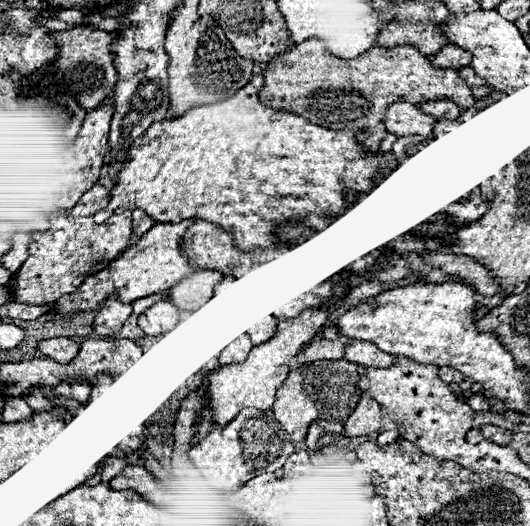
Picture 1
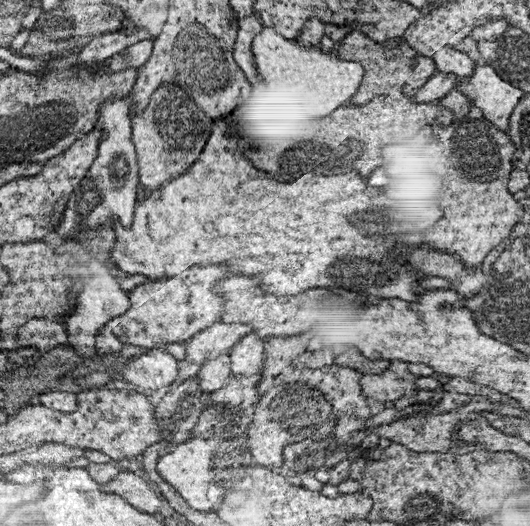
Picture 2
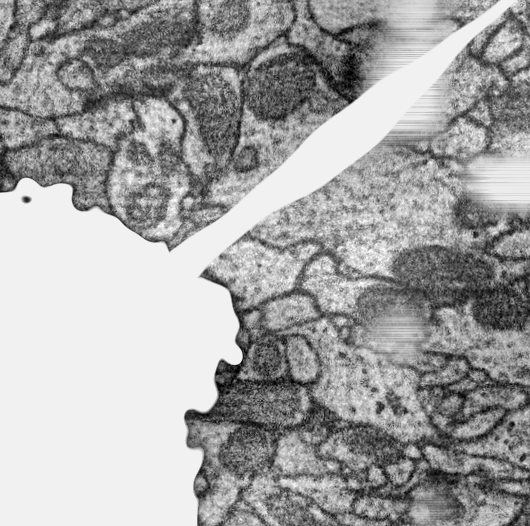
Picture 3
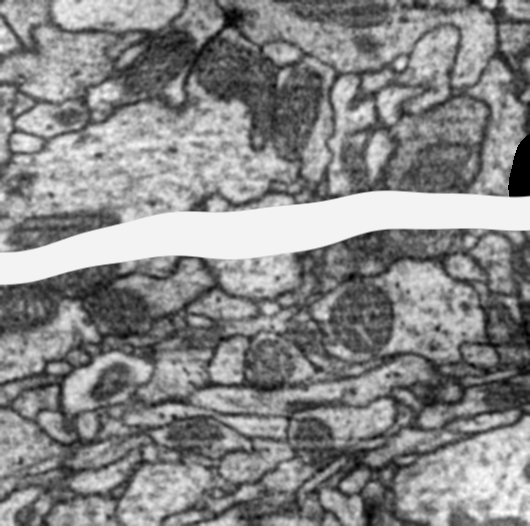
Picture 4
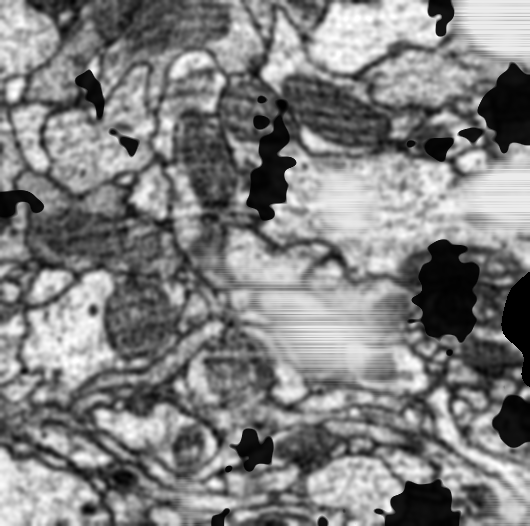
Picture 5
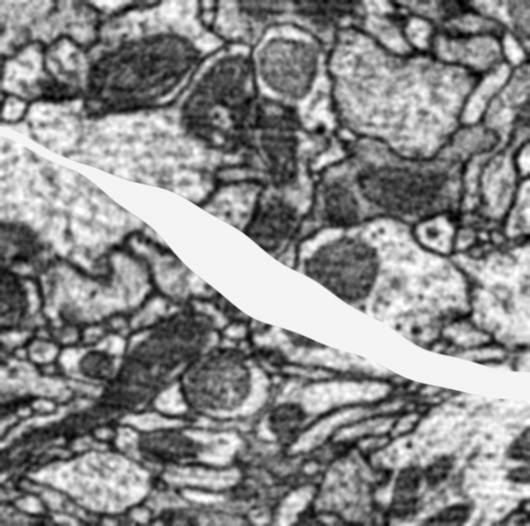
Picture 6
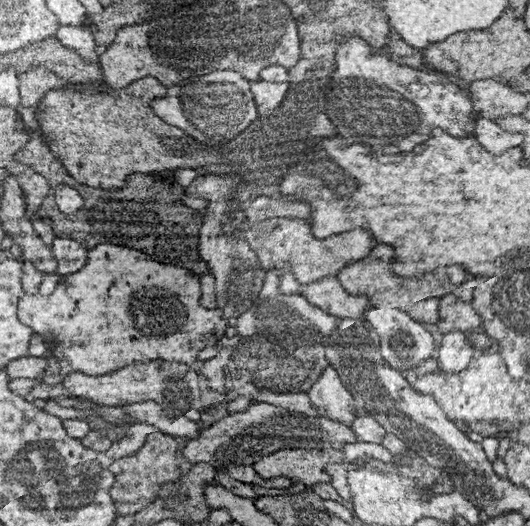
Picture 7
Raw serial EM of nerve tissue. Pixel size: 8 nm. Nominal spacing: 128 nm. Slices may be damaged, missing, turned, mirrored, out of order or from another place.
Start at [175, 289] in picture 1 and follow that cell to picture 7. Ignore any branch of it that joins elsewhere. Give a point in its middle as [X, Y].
[328, 294]

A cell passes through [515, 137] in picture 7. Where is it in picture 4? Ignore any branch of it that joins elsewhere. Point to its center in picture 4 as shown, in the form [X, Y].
[22, 143]

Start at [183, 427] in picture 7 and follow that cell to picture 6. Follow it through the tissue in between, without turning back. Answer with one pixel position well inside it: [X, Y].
[377, 427]

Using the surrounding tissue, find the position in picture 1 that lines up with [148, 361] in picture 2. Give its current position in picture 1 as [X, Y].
[149, 303]

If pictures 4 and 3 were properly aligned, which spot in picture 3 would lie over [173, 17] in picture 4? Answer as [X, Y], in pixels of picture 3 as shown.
[327, 24]

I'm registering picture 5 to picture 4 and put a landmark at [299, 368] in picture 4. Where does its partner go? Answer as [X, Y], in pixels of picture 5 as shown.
[202, 366]

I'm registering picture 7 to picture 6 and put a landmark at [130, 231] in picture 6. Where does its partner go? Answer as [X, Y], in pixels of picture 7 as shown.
[355, 229]

